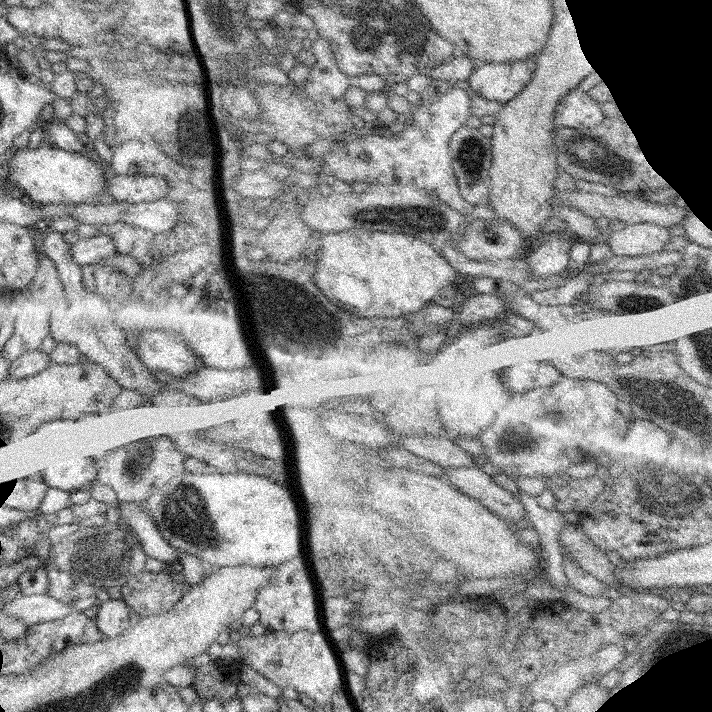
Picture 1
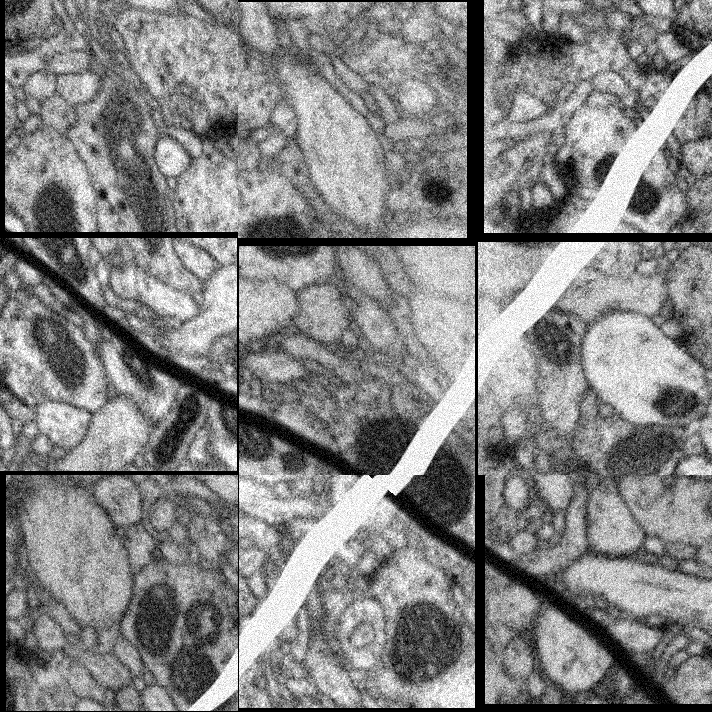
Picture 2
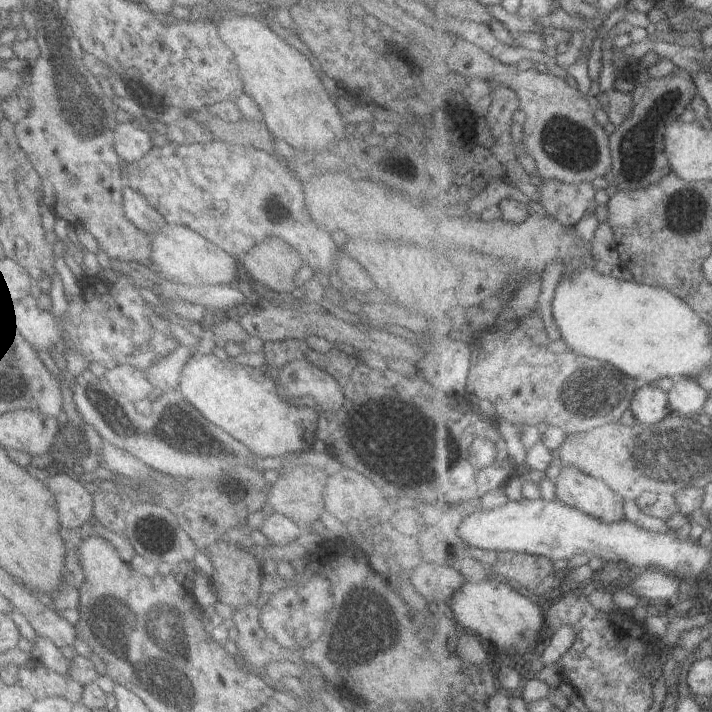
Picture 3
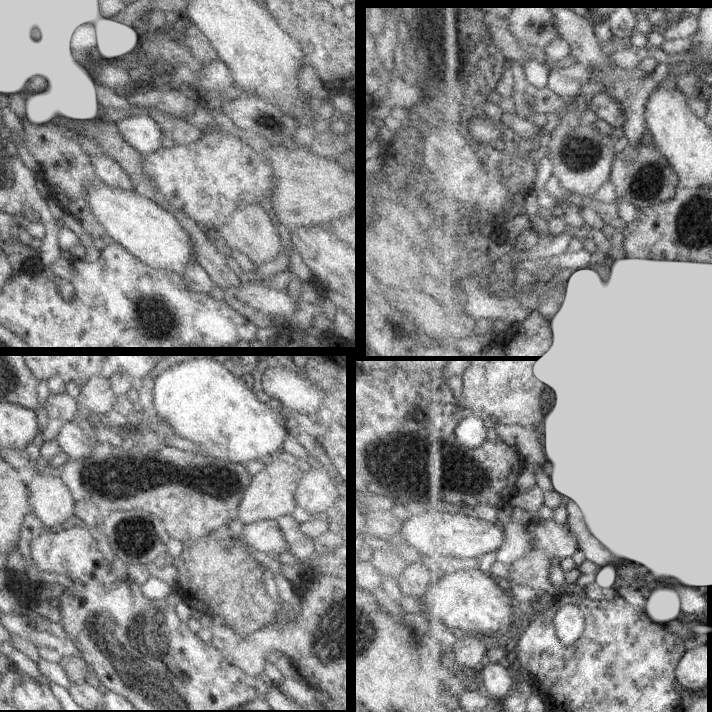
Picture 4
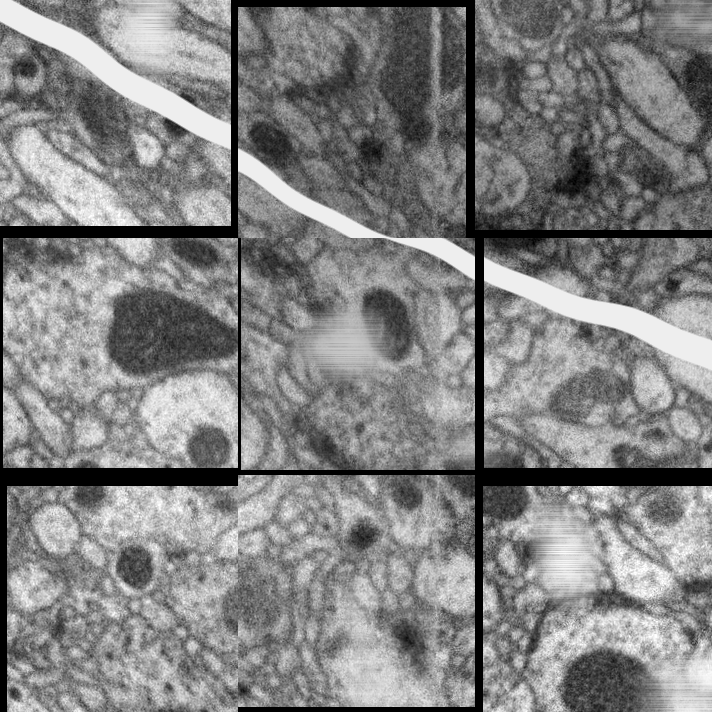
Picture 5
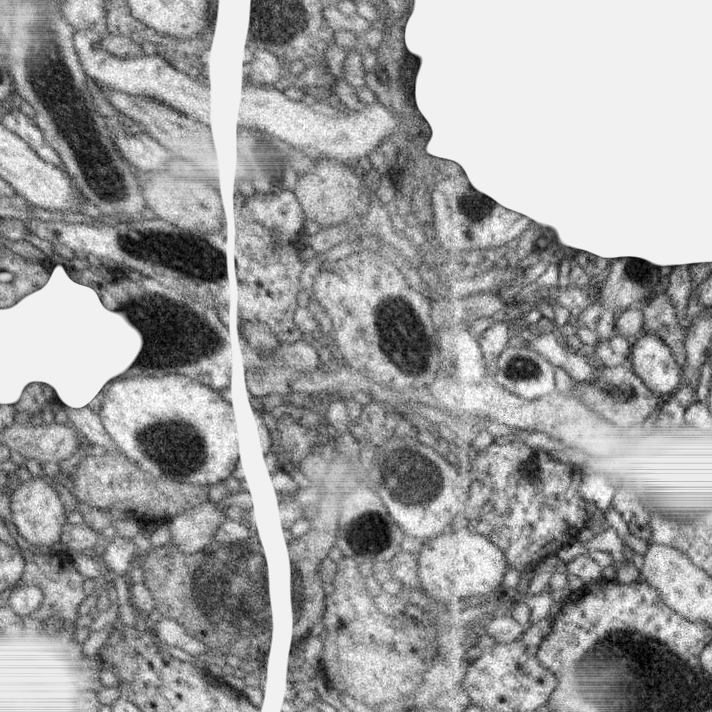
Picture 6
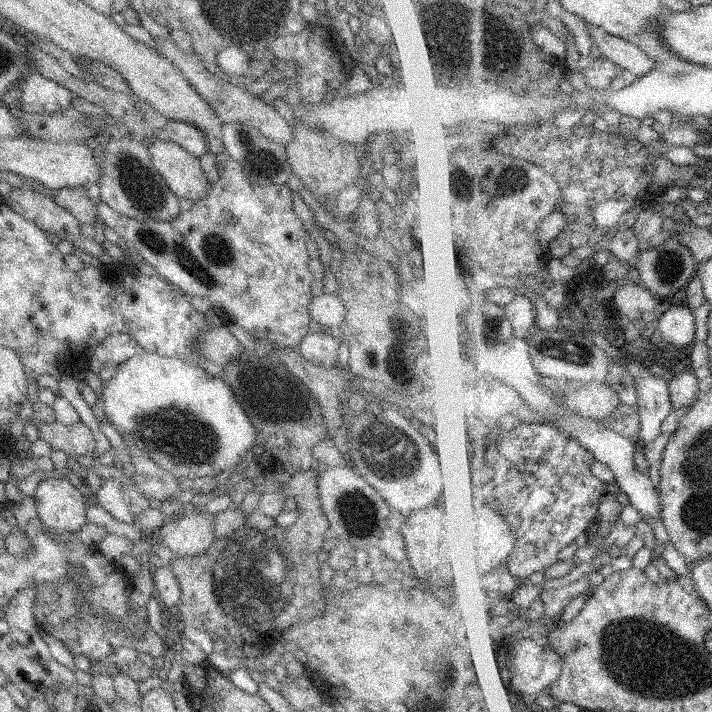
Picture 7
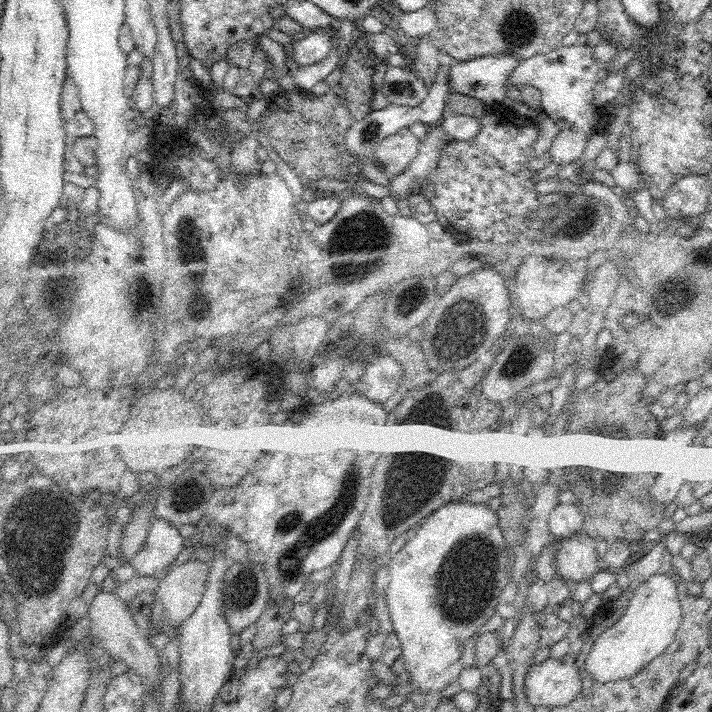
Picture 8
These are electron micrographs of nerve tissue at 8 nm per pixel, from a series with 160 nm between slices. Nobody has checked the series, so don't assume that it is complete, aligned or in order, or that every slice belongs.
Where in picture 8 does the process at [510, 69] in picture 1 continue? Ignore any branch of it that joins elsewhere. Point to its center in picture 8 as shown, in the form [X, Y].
[556, 682]

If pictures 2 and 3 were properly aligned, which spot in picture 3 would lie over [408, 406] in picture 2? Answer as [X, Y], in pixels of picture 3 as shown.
[386, 364]

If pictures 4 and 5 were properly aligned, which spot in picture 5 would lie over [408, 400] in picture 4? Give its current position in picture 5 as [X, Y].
[414, 396]

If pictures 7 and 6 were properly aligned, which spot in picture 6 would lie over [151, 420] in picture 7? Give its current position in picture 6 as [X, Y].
[122, 435]

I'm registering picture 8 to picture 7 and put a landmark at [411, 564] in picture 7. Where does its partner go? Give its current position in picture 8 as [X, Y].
[577, 291]

